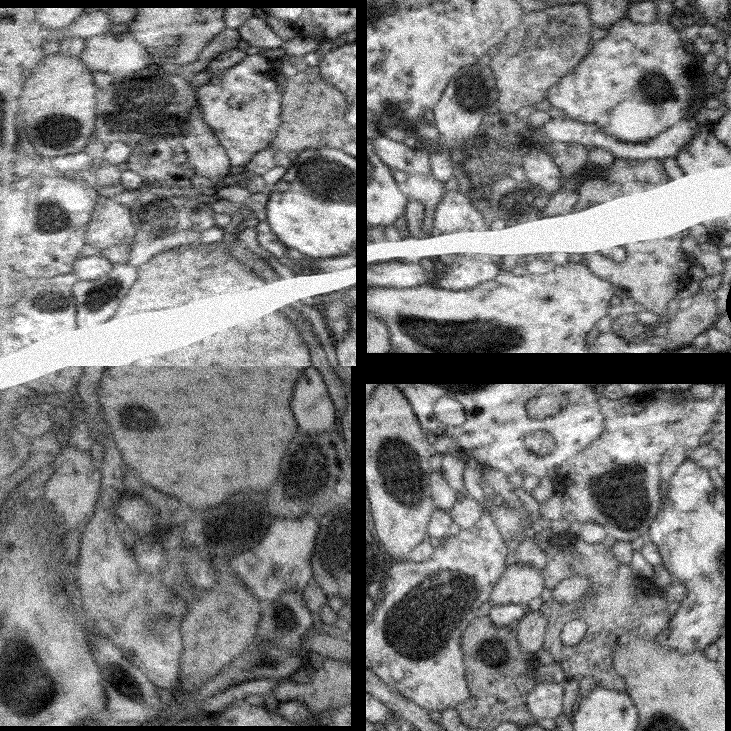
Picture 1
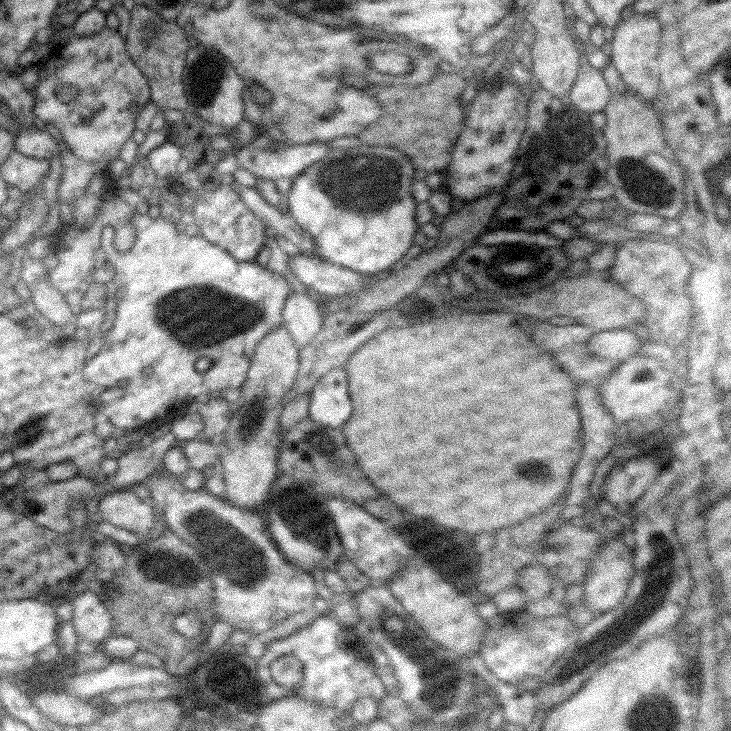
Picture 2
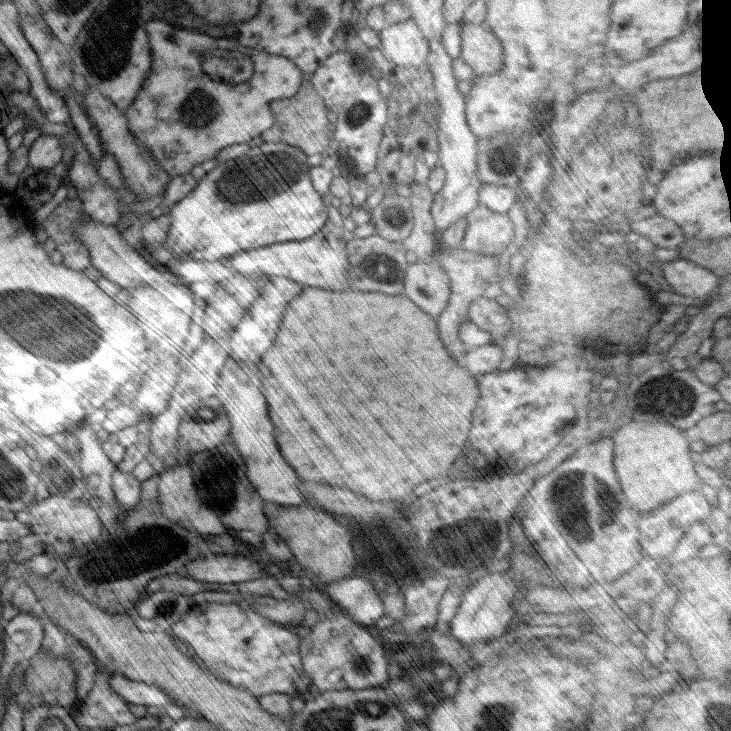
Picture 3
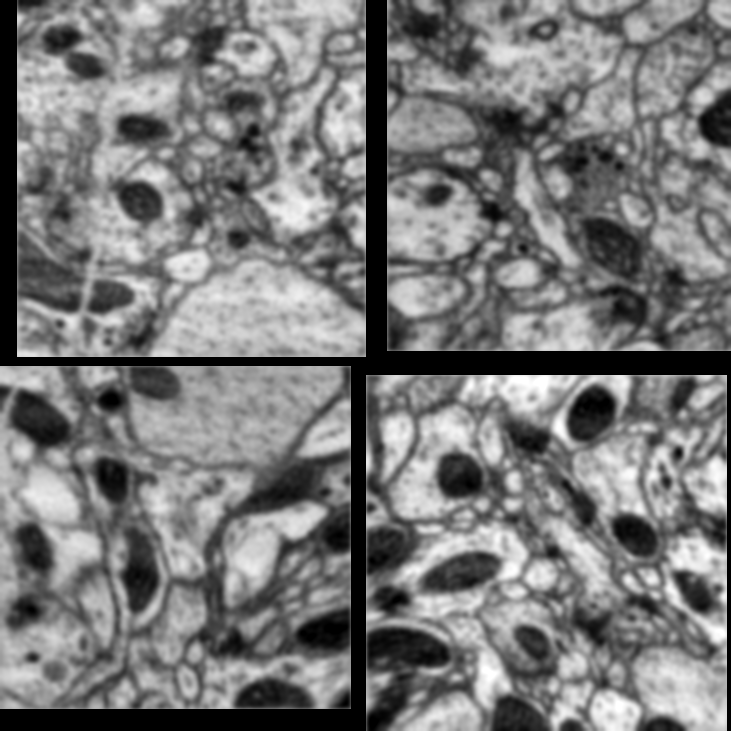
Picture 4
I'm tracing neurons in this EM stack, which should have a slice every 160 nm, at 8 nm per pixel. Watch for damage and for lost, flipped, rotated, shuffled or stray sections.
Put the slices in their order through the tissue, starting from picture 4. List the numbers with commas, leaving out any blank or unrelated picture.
4, 1, 2, 3

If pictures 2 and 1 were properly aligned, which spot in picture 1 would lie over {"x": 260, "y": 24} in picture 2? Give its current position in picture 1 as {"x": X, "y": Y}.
{"x": 426, "y": 25}

